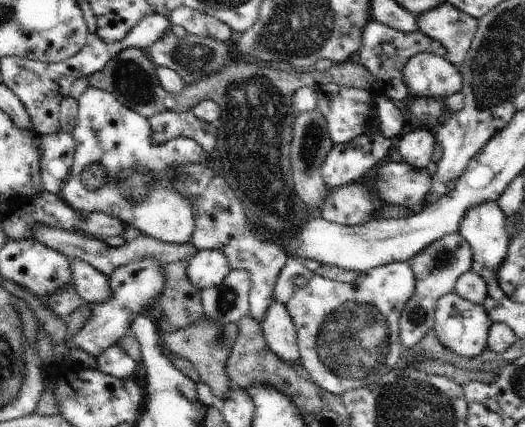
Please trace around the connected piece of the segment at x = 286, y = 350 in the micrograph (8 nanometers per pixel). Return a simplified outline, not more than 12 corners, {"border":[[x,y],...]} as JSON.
{"border":[[274,301],[261,324],[269,349],[302,364],[286,305]]}

